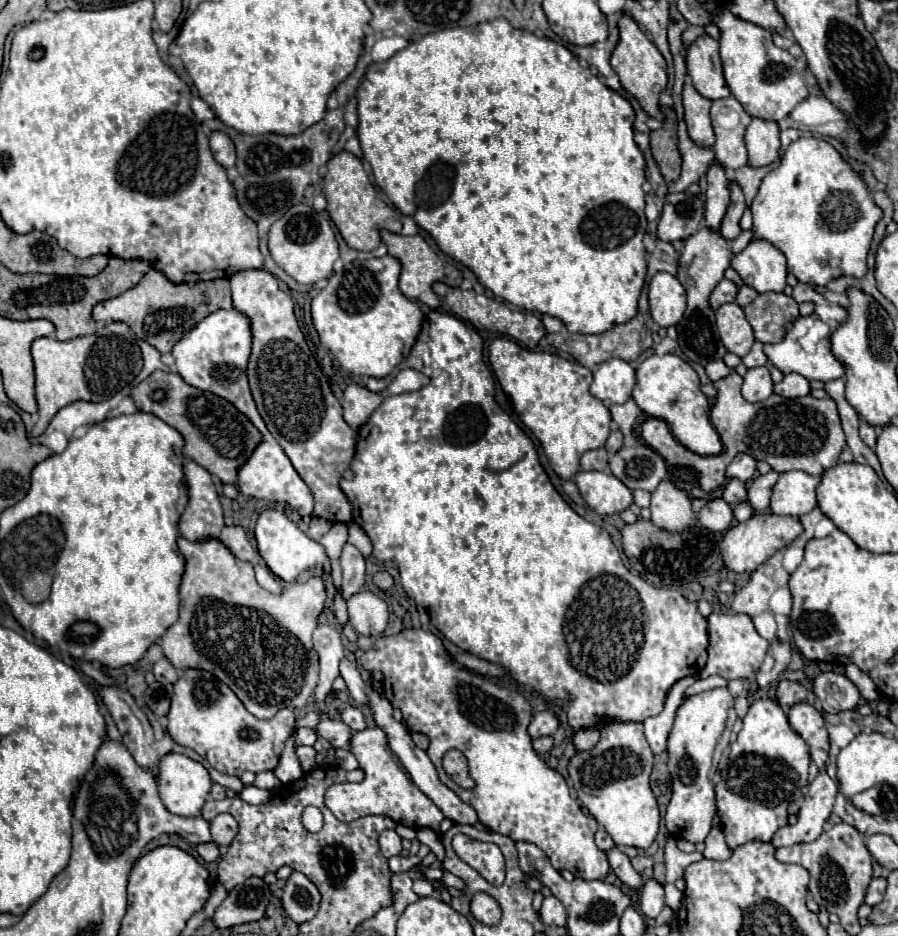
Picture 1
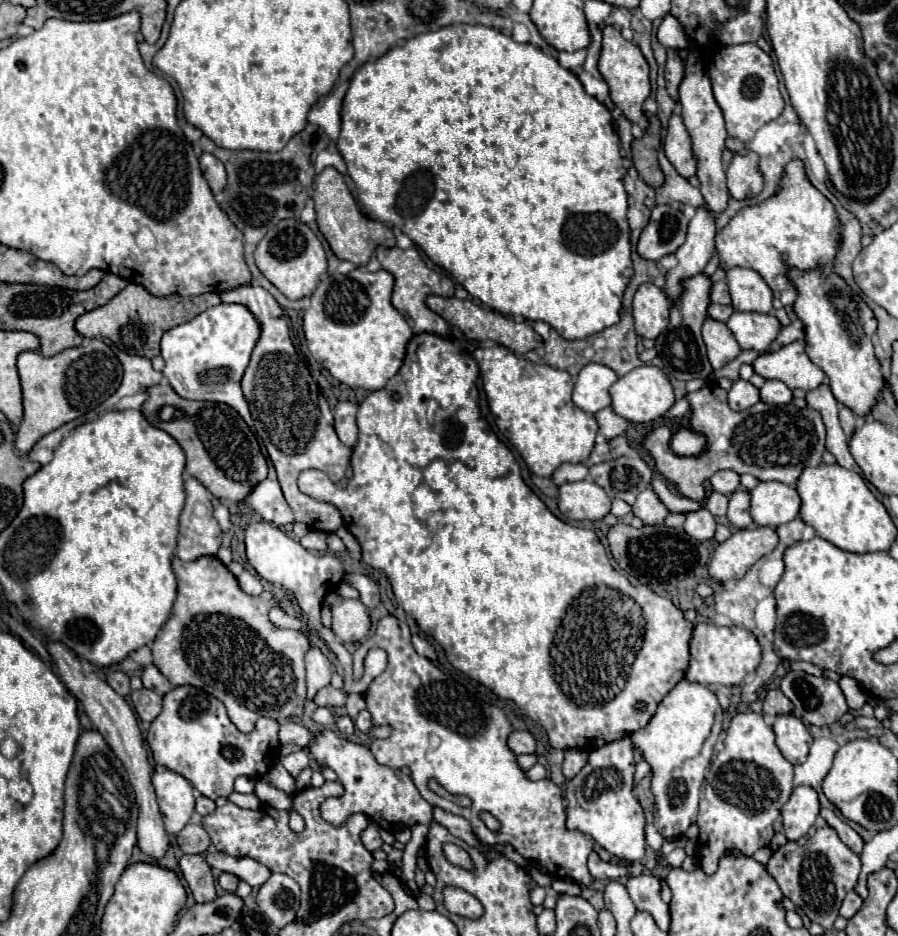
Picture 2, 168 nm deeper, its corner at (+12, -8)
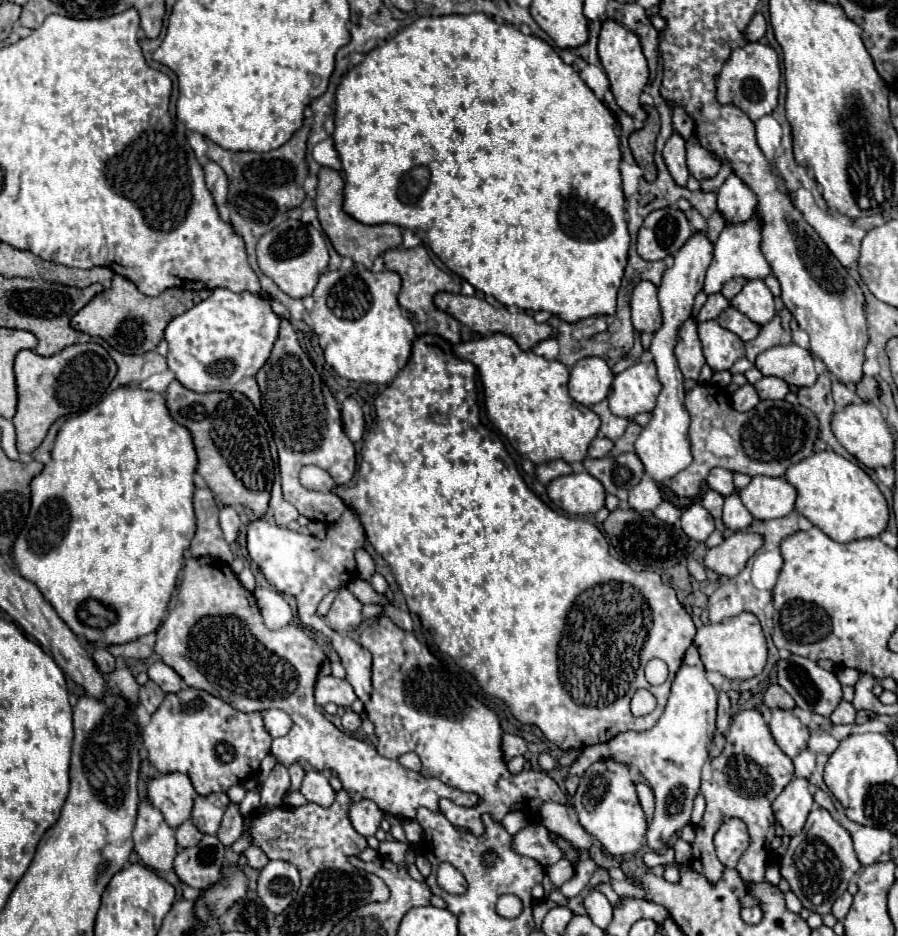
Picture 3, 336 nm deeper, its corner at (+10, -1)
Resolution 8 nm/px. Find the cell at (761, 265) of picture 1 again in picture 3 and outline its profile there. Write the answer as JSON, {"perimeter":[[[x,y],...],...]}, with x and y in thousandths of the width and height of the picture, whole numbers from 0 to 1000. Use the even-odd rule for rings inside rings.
{"perimeter":[[[834,299],[830,308],[814,321],[814,327],[845,348],[852,348],[863,338],[861,314],[850,299]]]}

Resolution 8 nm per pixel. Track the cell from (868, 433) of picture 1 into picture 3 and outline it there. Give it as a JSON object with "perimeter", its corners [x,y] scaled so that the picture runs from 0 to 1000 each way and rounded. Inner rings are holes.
{"perimeter":[[[928,406],[925,417],[928,417],[928,427],[930,427],[932,436],[939,436],[939,434],[943,434],[943,432],[950,429],[952,419],[950,419],[943,410],[939,410],[939,408],[934,408],[934,406]]]}

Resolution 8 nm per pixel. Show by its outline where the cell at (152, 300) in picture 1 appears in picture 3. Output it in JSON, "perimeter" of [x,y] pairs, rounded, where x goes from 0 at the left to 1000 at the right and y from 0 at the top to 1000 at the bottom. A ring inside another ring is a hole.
{"perimeter":[[[130,293],[121,308],[117,308],[112,314],[108,314],[95,329],[90,329],[90,333],[86,333],[81,338],[79,348],[84,353],[97,355],[99,359],[115,361],[130,376],[161,378],[161,376],[175,372],[175,368],[182,363],[184,348],[195,338],[208,333],[210,329],[215,329],[224,321],[228,321],[231,316],[233,316],[233,310],[217,312],[217,310],[206,310],[206,308],[188,308],[188,310],[179,312],[177,316],[168,318],[168,316],[157,314],[146,299]]]}

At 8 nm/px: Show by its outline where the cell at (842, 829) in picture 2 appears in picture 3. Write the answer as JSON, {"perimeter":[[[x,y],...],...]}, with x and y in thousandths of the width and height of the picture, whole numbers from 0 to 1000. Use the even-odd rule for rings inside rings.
{"perimeter":[[[908,842],[908,844],[905,844],[905,853],[908,853],[910,861],[914,861],[914,863],[923,865],[925,870],[930,868],[930,861],[928,861],[928,857],[925,857],[925,850],[923,850],[921,846],[916,846],[914,842]]]}

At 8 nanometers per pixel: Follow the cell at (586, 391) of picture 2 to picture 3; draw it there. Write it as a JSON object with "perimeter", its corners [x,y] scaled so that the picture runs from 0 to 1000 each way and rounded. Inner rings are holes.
{"perimeter":[[[649,382],[636,393],[634,423],[640,429],[658,436],[676,425],[680,408],[683,397],[669,382]]]}

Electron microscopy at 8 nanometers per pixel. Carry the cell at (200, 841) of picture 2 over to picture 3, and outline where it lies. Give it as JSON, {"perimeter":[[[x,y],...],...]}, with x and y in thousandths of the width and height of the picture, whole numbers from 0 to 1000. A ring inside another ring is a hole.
{"perimeter":[[[208,876],[208,878],[204,878],[204,880],[195,887],[195,895],[197,895],[197,902],[199,902],[202,906],[210,906],[210,904],[215,904],[215,902],[222,902],[222,897],[226,895],[226,891],[219,889],[219,885],[215,885],[213,876]]]}

